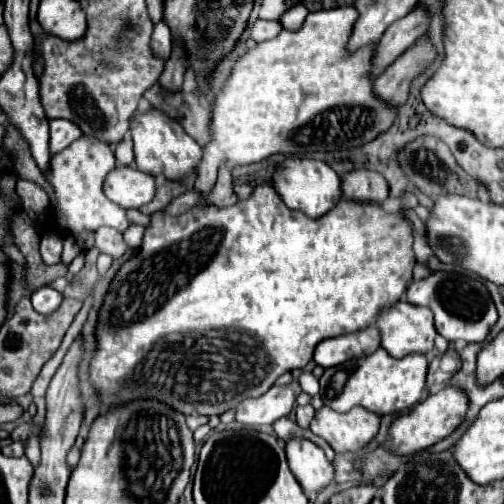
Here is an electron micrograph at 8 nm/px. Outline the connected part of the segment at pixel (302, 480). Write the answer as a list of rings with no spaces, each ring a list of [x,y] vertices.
[[[291,437],[289,441],[285,441],[285,453],[291,473],[297,477],[305,495],[315,495],[329,483],[333,483],[333,465],[313,441]]]

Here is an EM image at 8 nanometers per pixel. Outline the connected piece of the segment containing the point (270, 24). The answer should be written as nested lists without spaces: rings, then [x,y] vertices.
[[[259,19],[253,27],[251,27],[251,37],[255,41],[263,41],[263,39],[273,39],[281,33],[281,23],[279,21],[263,21]]]

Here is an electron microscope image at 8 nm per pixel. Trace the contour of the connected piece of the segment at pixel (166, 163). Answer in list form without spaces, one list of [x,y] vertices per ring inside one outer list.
[[[157,109],[145,111],[139,115],[139,123],[135,129],[131,129],[133,143],[135,143],[135,163],[137,169],[151,173],[151,175],[165,175],[167,181],[181,181],[185,175],[197,169],[201,161],[201,149],[195,139],[191,139],[175,119],[167,119]]]

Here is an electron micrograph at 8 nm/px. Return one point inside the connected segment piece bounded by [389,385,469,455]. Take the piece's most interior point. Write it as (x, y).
(439, 415)

